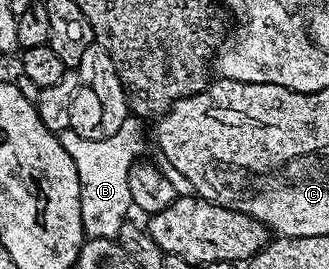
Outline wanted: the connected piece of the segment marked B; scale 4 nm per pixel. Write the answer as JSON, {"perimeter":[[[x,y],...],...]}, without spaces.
{"perimeter":[[[129,114],[122,122],[118,134],[105,140],[82,138],[82,134],[71,130],[59,133],[66,154],[70,154],[74,162],[74,170],[78,170],[85,237],[93,240],[116,240],[122,226],[129,219],[128,208],[133,207],[130,198],[130,170],[134,163],[132,140],[139,138],[140,124],[141,117]]]}

